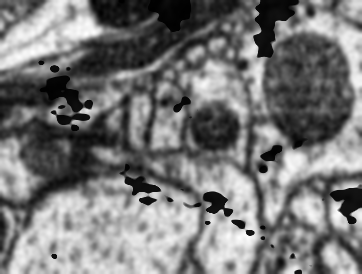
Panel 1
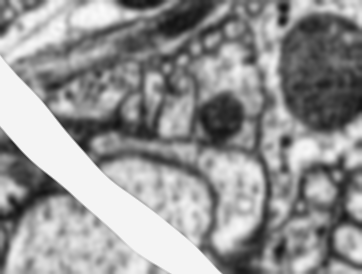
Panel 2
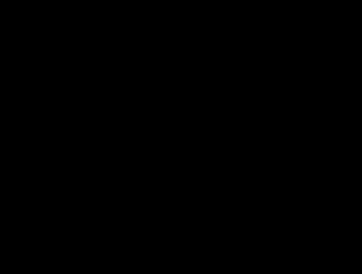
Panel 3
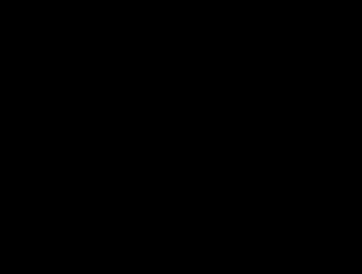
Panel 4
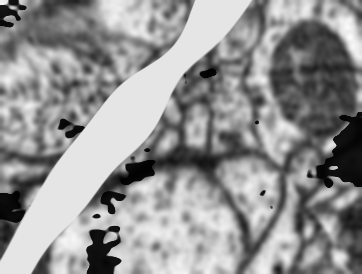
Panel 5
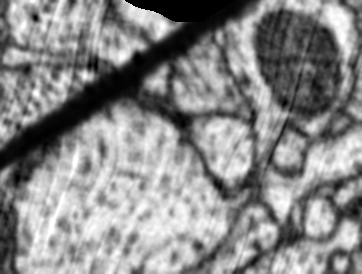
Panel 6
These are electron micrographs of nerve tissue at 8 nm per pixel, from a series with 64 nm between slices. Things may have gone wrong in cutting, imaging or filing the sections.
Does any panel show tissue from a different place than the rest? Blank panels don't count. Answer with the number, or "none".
none

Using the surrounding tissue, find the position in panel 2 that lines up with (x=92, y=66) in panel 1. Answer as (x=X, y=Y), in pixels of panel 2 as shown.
(x=107, y=50)

